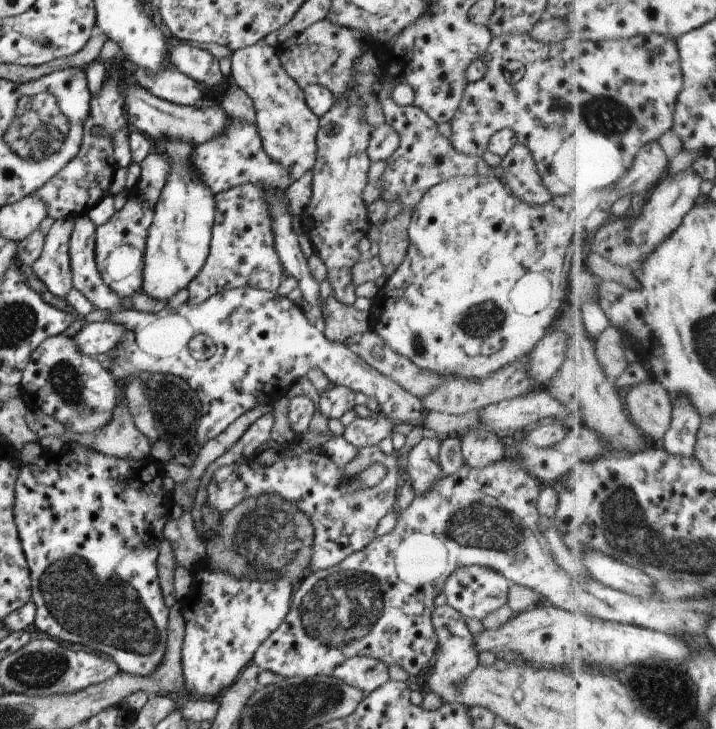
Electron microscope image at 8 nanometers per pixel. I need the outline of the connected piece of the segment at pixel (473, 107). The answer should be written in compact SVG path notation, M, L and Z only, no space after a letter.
M527 33L499 34L499 36L491 38L491 42L489 42L481 59L486 66L486 73L479 80L468 82L465 85L459 106L449 122L449 144L456 152L467 156L480 157L485 152L491 135L503 128L509 128L515 134L517 143L529 150L534 160L535 170L551 196L608 189L609 186L616 184L627 174L627 170L633 166L635 156L638 156L639 150L643 146L659 140L660 136L674 128L676 104L684 86L682 61L679 58L676 38L667 38L667 36L661 36L661 34L654 34L639 36L639 38L635 37L635 40L607 40L607 44L603 44L603 42L587 42L587 40L583 42L581 38L571 40L571 37L569 37L569 40L567 40L566 37L557 43L544 44L532 40Z

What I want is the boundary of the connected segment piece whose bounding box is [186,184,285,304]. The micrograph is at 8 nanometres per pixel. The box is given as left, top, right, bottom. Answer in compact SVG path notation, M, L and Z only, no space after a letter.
M242 184L214 194L215 218L207 258L186 286L187 304L201 304L207 297L225 289L249 286L274 292L279 286L285 273L273 244L265 191L254 184Z

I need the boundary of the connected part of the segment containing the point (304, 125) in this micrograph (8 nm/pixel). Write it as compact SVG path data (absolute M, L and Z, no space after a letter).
M258 42L232 51L229 60L228 80L252 100L255 109L254 124L261 138L263 152L283 170L287 170L291 180L297 180L314 165L318 117L307 108L299 85L281 68L273 47Z

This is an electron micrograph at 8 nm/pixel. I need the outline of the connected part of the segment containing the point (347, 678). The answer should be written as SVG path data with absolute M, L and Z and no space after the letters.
M363 656L347 658L331 670L330 676L359 688L364 695L389 681L388 668L383 662Z

